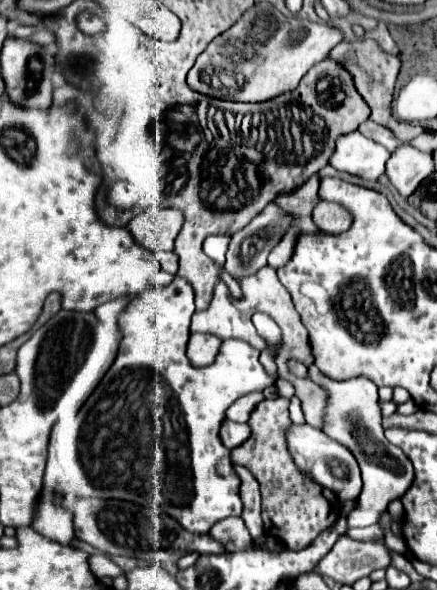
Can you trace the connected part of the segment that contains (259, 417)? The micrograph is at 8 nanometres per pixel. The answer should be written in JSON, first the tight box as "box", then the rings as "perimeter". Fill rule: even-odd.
{"box":[232,395,332,551],"perimeter":[[[280,395],[258,403],[248,421],[248,425],[252,427],[252,435],[248,441],[232,451],[232,463],[246,467],[260,483],[262,521],[266,535],[284,541],[288,549],[300,551],[306,549],[306,545],[310,545],[310,541],[314,541],[318,533],[332,525],[332,505],[324,495],[324,487],[318,485],[312,477],[306,477],[294,465],[294,459],[286,449],[286,429],[292,425],[288,417],[288,405],[290,401]]]}

